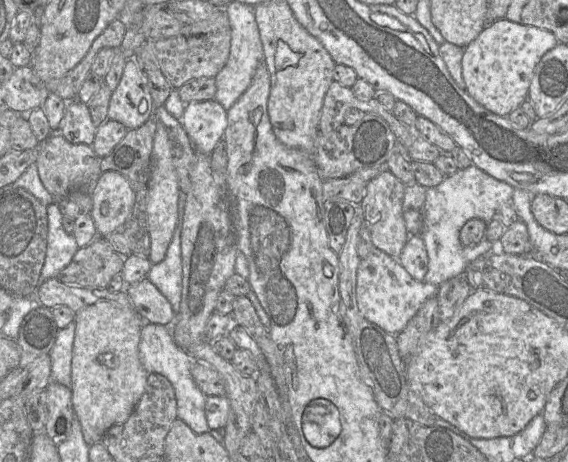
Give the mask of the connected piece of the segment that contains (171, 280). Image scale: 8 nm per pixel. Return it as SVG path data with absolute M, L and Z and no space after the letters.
M182 191L179 192L178 220L165 258L157 264L152 264L146 276L146 278L148 278L167 298L172 305L175 314L180 310L183 287L181 232L183 227L186 196L187 195Z

